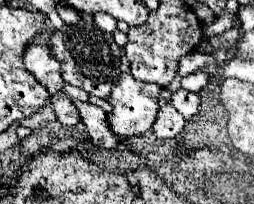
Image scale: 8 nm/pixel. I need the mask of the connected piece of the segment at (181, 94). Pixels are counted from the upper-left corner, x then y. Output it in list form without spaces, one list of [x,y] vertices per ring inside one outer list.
[[[178,89],[176,93],[172,93],[170,97],[170,103],[186,117],[194,117],[194,113],[198,111],[198,105],[200,105],[200,97],[196,93],[190,93],[186,89]]]

